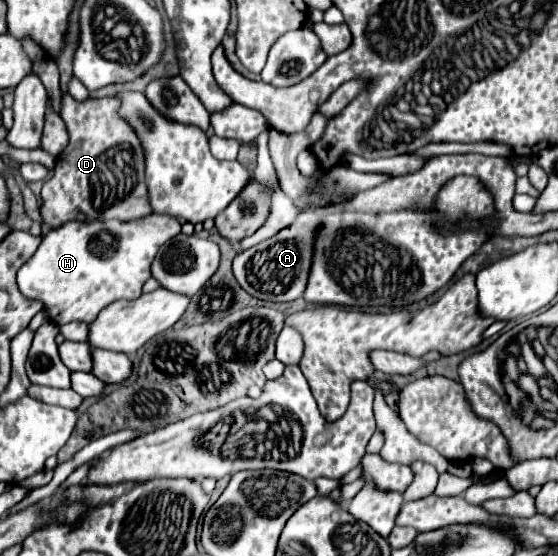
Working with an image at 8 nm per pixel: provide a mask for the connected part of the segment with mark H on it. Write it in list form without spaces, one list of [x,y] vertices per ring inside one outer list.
[[[151,213],[133,221],[69,221],[45,235],[35,255],[19,269],[19,289],[27,297],[43,301],[51,321],[57,325],[65,325],[71,321],[93,323],[99,311],[109,303],[117,299],[137,299],[141,295],[143,283],[151,277],[151,263],[155,259],[155,253],[167,239],[175,237],[179,231],[179,219],[159,213]]]

